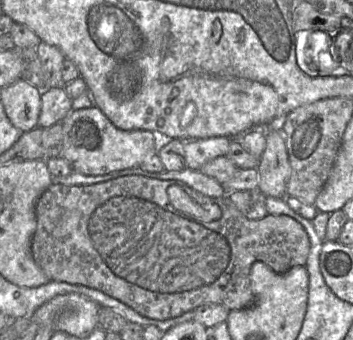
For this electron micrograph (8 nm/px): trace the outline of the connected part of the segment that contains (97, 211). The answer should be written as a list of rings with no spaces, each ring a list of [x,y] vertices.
[[[128,175],[106,182],[91,185],[66,185],[53,183],[39,197],[36,203],[37,229],[31,242],[31,253],[36,265],[52,281],[80,284],[97,289],[131,307],[147,318],[167,320],[195,310],[197,307],[214,303],[230,311],[243,309],[253,304],[254,294],[250,283],[250,270],[255,262],[263,262],[274,272],[282,274],[295,266],[305,266],[310,251],[310,240],[303,226],[292,217],[285,215],[267,215],[252,220],[244,216],[226,194],[221,197],[210,197],[214,205],[221,209],[221,216],[213,221],[200,221],[178,211],[169,201],[169,188],[183,183],[180,180],[160,180],[142,175]]]

